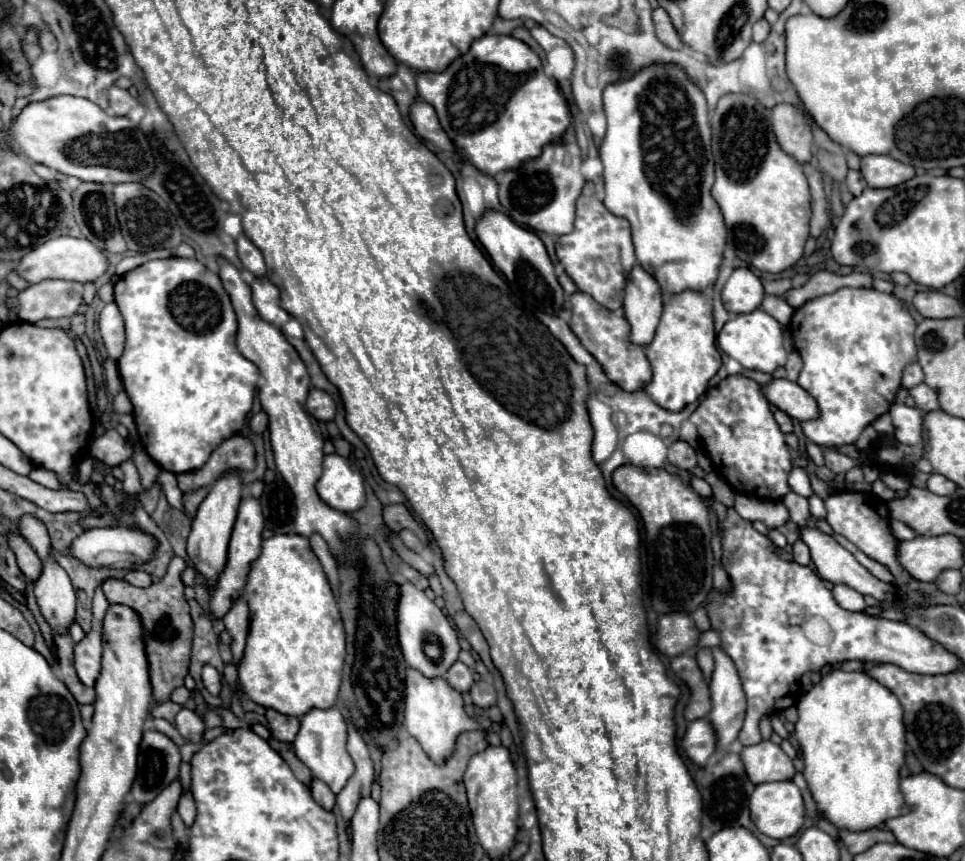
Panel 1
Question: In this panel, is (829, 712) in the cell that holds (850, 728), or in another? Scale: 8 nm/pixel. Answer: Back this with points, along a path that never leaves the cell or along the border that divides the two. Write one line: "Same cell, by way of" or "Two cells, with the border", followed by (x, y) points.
Same cell, by way of (839, 723)

